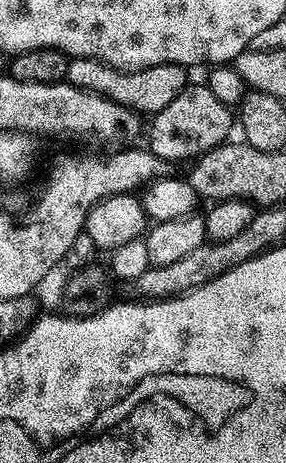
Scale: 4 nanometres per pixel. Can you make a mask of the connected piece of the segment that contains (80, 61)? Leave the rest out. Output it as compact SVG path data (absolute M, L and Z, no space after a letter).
M77 56L69 59L66 83L117 102L132 113L154 114L165 110L165 106L169 106L169 102L173 102L173 98L177 98L177 94L181 94L181 90L187 87L187 72L188 69L182 64L158 64L136 72L125 72L122 68L114 68L99 60Z

